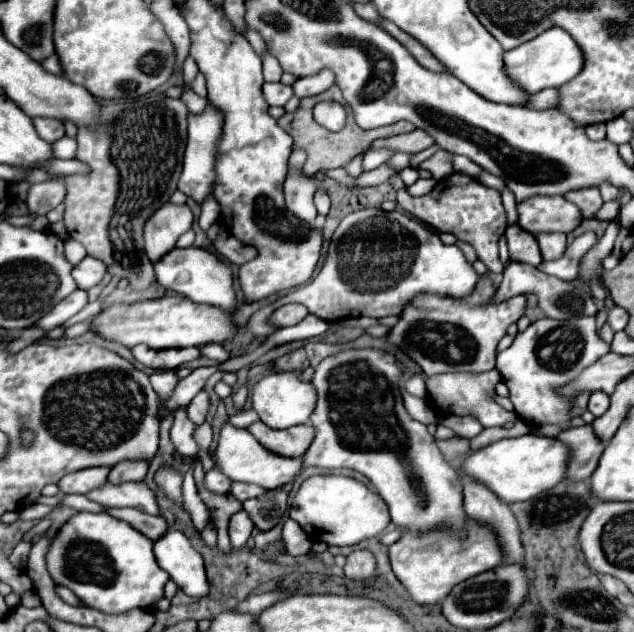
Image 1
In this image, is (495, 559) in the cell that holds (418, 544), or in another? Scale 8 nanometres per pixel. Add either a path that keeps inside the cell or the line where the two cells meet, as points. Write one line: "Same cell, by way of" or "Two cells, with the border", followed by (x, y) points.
Same cell, by way of (435, 558), (448, 567)

